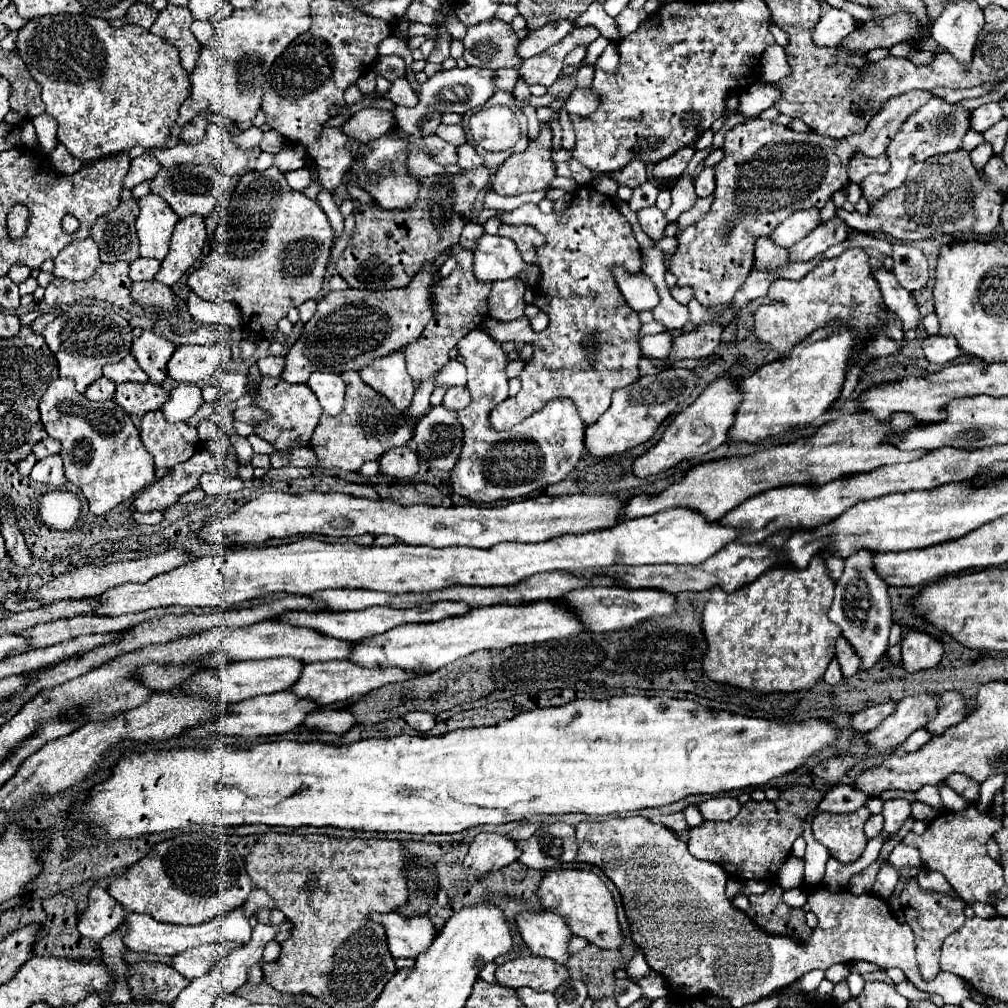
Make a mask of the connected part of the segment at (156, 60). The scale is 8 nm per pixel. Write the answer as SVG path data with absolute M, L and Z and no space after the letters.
M59 13L59 15L45 15L45 17L35 17L35 19L29 19L25 27L19 29L19 35L17 35L17 55L23 59L25 67L29 69L31 77L41 85L41 91L43 91L43 103L47 107L47 113L59 123L59 129L57 129L57 139L67 147L67 151L81 159L81 161L93 161L93 159L103 159L103 157L109 157L109 155L115 155L115 153L121 153L129 147L135 147L135 145L141 145L141 147L161 147L167 137L169 137L169 129L175 125L175 119L177 119L177 109L179 105L189 97L189 73L181 67L179 63L179 51L165 43L163 39L155 37L153 33L149 33L147 29L139 27L139 25L123 25L119 29L111 27L109 21L105 19L99 19L99 17L89 17L89 15L69 15L69 13Z

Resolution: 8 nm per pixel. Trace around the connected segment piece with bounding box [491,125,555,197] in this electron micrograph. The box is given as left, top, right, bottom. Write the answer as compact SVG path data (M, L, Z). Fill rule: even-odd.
M541 125L541 131L535 139L529 141L527 149L523 153L511 155L491 177L491 189L497 195L505 195L505 197L513 197L513 195L521 195L527 191L541 191L545 189L553 179L555 179L555 167L551 163L551 129L549 125Z

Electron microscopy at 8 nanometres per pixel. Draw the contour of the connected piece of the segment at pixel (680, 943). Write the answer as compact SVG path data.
M645 817L609 819L605 823L579 823L577 845L577 861L599 867L619 889L625 915L631 925L631 939L643 951L649 967L667 981L671 1003L683 1005L685 1001L713 995L723 997L731 1007L745 1007L773 995L779 989L785 989L811 969L825 971L835 963L847 965L861 959L877 963L881 969L899 967L917 989L941 995L945 1005L959 1005L971 995L965 989L965 983L953 973L941 971L935 975L935 979L923 981L915 961L915 941L911 927L905 923L899 925L889 905L871 893L853 895L847 889L829 891L825 885L813 887L813 893L807 895L807 903L810 910L817 915L819 923L807 941L797 941L785 935L769 935L767 931L757 927L743 911L735 909L731 899L725 895L727 873L717 863L695 859L687 851L687 845L681 843L675 833L665 825L651 823Z

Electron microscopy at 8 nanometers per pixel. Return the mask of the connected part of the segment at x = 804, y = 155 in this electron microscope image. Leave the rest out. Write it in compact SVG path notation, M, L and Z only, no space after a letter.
M991 87L973 89L931 89L929 91L909 91L889 99L877 117L867 125L865 133L849 135L843 139L823 137L815 131L797 133L775 121L747 121L735 125L725 133L723 159L715 169L715 199L707 215L697 223L685 227L679 235L679 249L671 259L671 273L677 277L679 287L691 287L695 297L709 307L717 303L731 303L735 291L743 285L747 275L753 271L755 259L755 239L767 237L777 223L787 219L799 209L825 207L835 191L839 191L847 181L847 163L853 153L863 153L869 157L879 157L887 151L897 127L917 111L923 103L933 97L941 97L947 103L957 103L961 99L973 99L989 93Z

